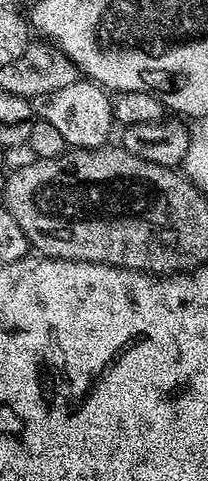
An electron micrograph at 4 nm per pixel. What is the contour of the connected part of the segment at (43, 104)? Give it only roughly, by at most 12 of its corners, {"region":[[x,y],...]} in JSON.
{"region":[[89,79],[33,97],[32,112],[71,149],[103,147],[115,123]]}

